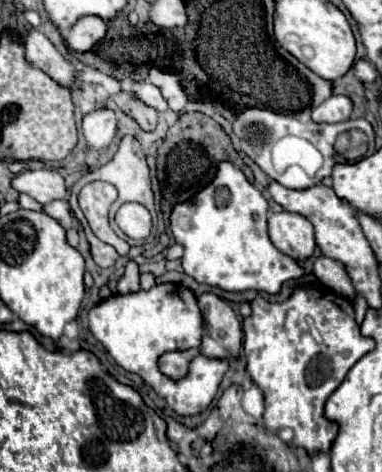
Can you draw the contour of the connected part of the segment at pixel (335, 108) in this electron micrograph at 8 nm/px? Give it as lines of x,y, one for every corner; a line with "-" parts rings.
332,95
312,109
314,123
338,123
346,121
352,113
352,101
344,95

